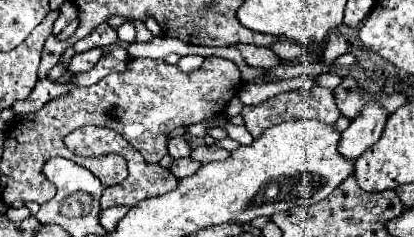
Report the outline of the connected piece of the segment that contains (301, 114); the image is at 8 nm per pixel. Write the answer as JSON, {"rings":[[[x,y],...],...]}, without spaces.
{"rings":[[[312,87],[312,89],[296,89],[296,91],[288,91],[288,93],[280,93],[276,97],[270,97],[268,101],[260,103],[260,105],[252,105],[252,107],[244,107],[242,109],[242,119],[246,129],[250,131],[252,137],[260,137],[268,127],[276,125],[278,119],[280,121],[290,121],[290,119],[316,119],[322,123],[336,123],[336,119],[340,117],[340,111],[334,103],[334,93],[332,89],[326,87]]]}

